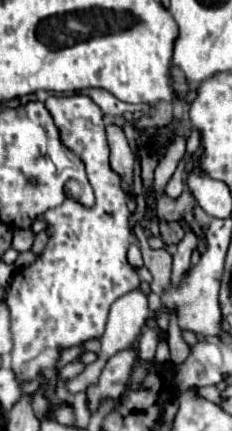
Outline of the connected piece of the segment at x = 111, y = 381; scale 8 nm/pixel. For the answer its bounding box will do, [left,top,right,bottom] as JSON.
[85,348,137,412]

